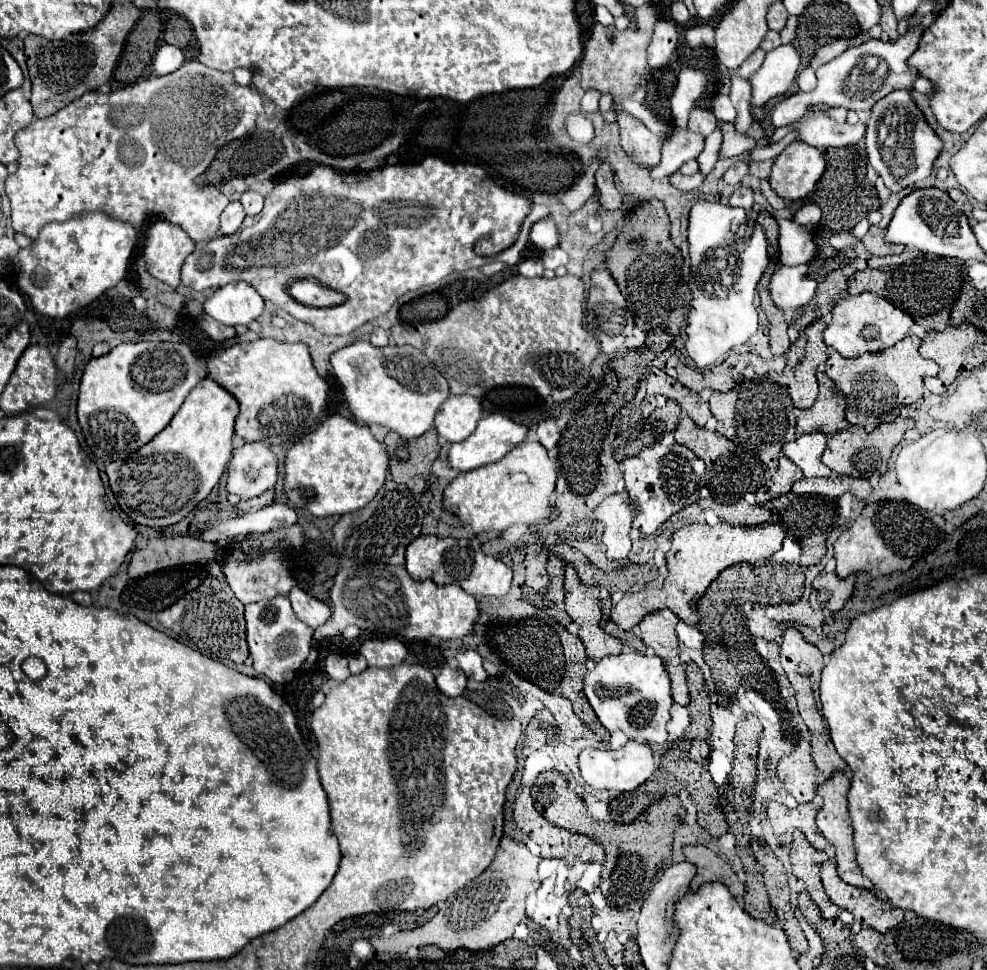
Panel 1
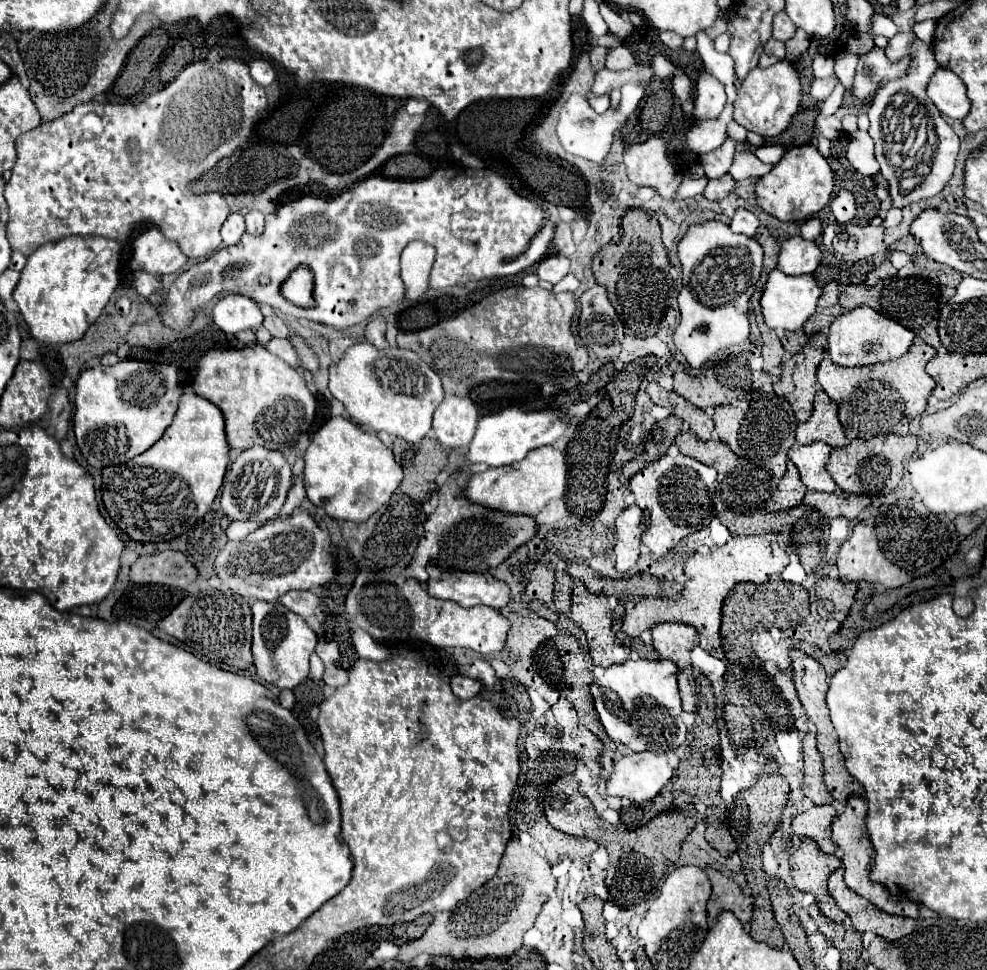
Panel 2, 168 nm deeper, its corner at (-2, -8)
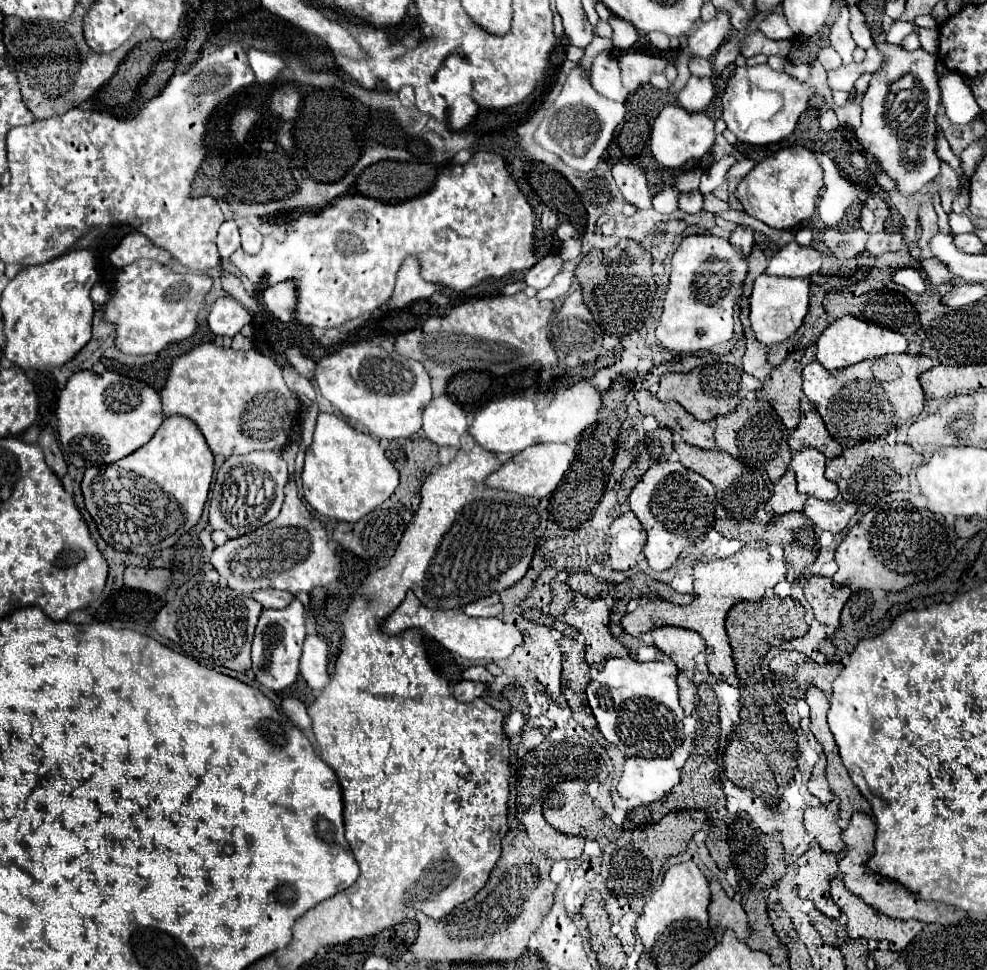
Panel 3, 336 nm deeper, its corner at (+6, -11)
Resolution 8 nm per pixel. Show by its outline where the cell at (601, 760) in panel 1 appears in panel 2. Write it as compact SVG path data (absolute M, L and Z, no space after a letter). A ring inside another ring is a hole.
M641 751L623 757L607 781L607 793L643 803L653 799L675 775L665 753Z

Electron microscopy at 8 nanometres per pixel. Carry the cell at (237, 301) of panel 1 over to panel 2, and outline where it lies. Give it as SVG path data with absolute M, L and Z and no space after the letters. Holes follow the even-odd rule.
M229 293L217 301L213 309L213 321L225 333L239 333L245 329L255 331L263 323L263 313L253 299Z

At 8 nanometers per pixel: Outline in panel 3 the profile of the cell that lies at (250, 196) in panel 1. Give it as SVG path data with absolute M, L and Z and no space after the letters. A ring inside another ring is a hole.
M251 222L241 226L241 248L247 254L257 254L261 250L261 234Z

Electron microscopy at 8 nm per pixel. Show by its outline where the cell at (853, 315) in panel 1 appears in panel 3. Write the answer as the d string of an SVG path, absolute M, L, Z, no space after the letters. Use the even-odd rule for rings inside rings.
M851 314L837 318L817 340L817 360L827 370L837 370L843 366L851 366L855 362L863 362L867 358L881 358L887 354L903 354L907 352L907 340L899 332L863 322Z

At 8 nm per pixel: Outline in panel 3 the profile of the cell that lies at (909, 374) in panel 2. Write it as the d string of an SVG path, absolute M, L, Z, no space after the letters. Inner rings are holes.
M909 352L865 360L865 362L859 362L859 364L841 368L841 370L825 370L817 360L813 360L811 364L807 364L803 368L803 392L815 404L815 408L821 414L829 434L843 448L849 448L849 446L861 444L865 440L885 438L889 434L889 430L901 428L901 426L909 424L915 416L919 416L921 410L923 410L923 402L925 402L925 394L923 394L919 376L921 376L921 372L929 370L931 366L933 366L933 362L931 362L929 356L923 356L923 354L913 356Z

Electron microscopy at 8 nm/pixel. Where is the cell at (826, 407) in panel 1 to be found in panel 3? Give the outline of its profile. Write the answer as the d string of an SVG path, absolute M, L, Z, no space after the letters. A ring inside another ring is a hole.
M801 396L801 422L789 436L789 448L799 450L807 446L817 448L827 458L841 454L841 446L827 432L819 412L815 412L815 406L805 396Z

